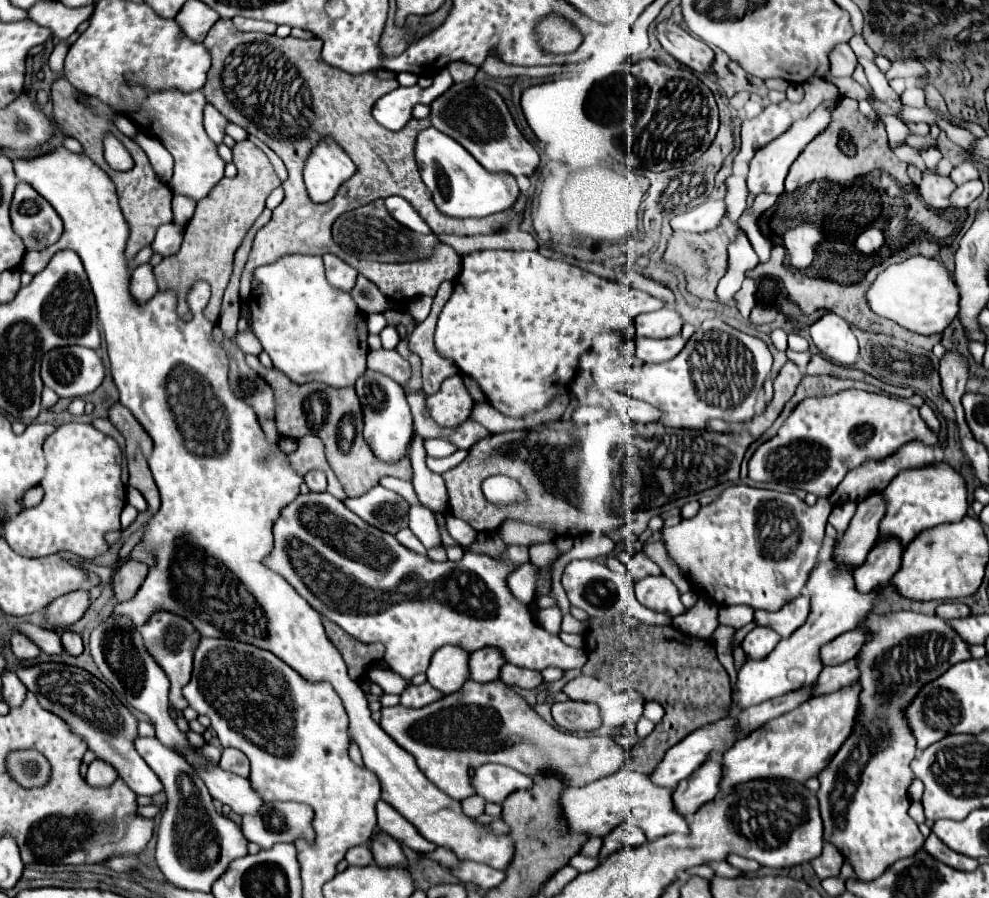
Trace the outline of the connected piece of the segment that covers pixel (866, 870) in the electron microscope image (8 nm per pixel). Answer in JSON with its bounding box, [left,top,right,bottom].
[816,611,970,881]

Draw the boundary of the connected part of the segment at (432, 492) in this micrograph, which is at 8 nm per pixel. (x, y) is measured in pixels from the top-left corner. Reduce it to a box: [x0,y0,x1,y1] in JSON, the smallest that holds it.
[410,435,446,513]

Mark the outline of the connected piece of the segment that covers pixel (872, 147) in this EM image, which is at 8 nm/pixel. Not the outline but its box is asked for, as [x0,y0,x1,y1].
[786,99,912,193]

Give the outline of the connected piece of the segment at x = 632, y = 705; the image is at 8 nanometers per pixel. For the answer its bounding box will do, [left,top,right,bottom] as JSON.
[596,689,644,727]

